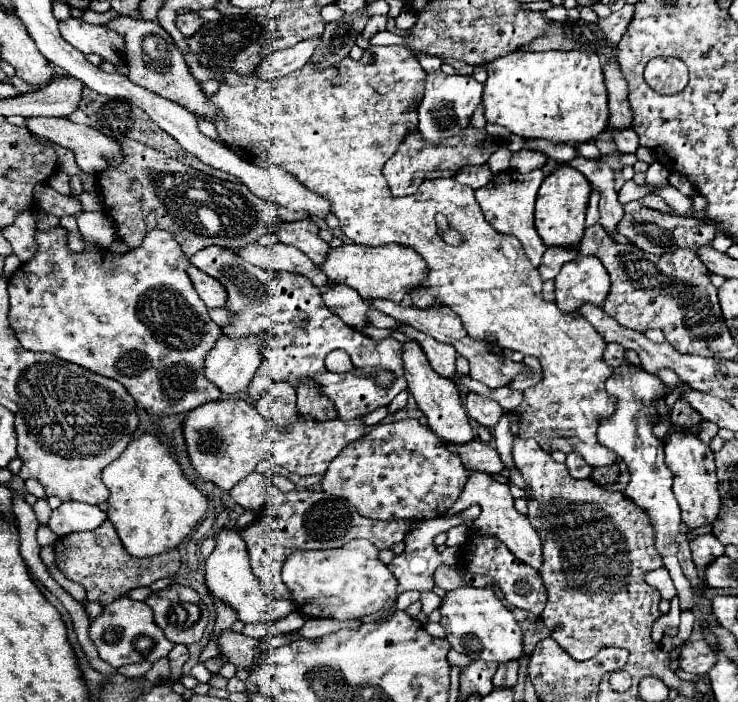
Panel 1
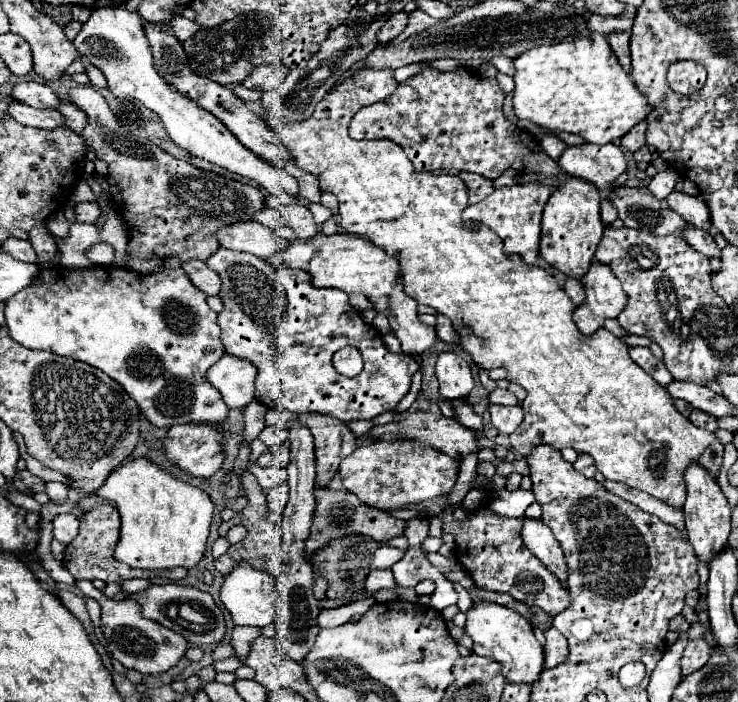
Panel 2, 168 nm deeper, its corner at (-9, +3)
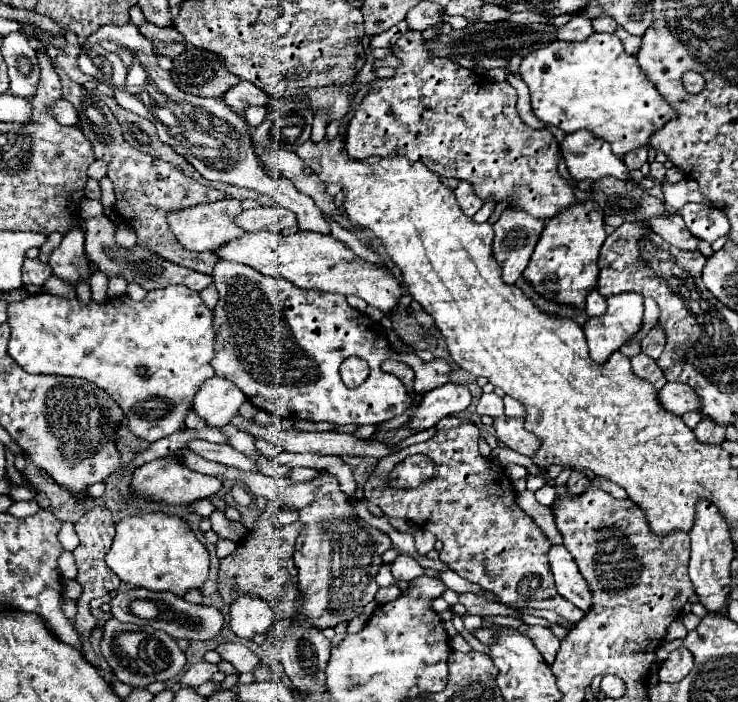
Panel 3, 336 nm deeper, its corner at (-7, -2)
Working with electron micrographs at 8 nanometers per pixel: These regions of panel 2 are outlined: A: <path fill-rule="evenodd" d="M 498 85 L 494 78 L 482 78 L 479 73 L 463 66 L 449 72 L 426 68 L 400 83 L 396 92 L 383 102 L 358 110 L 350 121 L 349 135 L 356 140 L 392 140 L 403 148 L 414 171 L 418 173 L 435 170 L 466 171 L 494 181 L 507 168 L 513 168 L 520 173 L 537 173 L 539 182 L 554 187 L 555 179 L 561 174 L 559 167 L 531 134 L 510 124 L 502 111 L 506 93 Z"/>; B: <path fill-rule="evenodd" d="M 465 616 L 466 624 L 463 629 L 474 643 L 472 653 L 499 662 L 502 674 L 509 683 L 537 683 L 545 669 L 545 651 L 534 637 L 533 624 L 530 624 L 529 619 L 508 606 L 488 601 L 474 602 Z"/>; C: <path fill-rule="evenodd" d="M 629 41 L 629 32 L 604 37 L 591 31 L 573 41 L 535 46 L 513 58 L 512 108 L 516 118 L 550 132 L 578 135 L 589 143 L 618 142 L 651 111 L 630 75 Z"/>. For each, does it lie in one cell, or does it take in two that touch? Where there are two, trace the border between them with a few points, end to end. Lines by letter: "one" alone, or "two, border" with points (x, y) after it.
A: one
B: one
C: two, border (607, 37), (607, 43), (615, 58), (629, 74)

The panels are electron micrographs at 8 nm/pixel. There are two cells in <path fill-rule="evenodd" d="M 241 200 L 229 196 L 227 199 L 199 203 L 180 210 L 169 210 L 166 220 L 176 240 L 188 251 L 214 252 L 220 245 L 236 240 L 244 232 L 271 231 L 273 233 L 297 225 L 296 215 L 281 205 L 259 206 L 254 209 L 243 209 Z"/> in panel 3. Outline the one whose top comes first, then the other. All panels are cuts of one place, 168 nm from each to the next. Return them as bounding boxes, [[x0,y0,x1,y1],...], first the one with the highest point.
[[166,196,245,252],[234,205,297,233]]

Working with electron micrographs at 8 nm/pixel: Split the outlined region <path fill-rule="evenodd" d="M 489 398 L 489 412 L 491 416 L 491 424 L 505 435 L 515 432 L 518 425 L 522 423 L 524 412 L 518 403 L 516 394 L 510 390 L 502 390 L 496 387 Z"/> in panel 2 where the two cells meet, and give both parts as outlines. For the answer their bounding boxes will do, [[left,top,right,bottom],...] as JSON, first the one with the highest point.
[[489,387,519,406],[489,404,524,435]]

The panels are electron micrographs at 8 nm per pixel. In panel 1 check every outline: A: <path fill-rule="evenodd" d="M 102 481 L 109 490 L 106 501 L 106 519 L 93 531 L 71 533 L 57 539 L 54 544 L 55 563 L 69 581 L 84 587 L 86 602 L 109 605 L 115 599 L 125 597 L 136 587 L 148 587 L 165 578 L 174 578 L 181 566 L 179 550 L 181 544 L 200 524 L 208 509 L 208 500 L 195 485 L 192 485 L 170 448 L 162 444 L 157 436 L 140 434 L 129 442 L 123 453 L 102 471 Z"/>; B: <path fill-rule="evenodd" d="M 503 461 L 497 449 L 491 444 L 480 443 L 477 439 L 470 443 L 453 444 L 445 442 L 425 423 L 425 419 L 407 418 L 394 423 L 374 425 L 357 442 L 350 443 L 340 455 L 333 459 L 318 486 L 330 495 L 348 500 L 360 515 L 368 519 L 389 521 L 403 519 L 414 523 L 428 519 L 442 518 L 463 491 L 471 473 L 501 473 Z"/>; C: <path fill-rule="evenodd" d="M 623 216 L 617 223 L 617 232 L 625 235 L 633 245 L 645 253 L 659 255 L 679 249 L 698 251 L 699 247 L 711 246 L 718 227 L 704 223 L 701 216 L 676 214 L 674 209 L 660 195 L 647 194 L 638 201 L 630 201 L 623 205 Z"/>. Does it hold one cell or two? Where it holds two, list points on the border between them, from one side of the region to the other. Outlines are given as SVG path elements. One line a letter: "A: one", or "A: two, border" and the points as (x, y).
A: two, border (106, 518), (114, 526), (121, 545), (131, 557), (151, 557), (167, 550), (177, 550)
B: two, border (440, 438), (439, 440), (460, 459), (462, 465), (470, 473)
C: two, border (638, 202), (656, 210), (674, 213)

